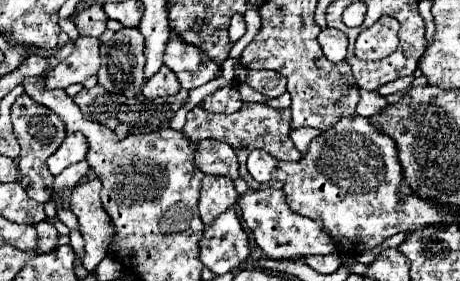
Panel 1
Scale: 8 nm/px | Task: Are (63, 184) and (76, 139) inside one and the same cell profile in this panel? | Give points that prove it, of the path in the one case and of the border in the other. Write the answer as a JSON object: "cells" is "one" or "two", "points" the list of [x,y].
{"cells":"two","points":[[55,176],[59,175],[64,169],[66,169],[66,167],[69,167],[70,165],[85,160]]}

